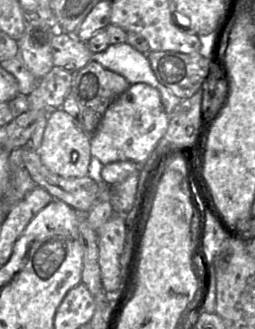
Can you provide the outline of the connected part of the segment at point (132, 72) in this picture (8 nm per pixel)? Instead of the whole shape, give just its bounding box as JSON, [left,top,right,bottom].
[91,42,183,117]

